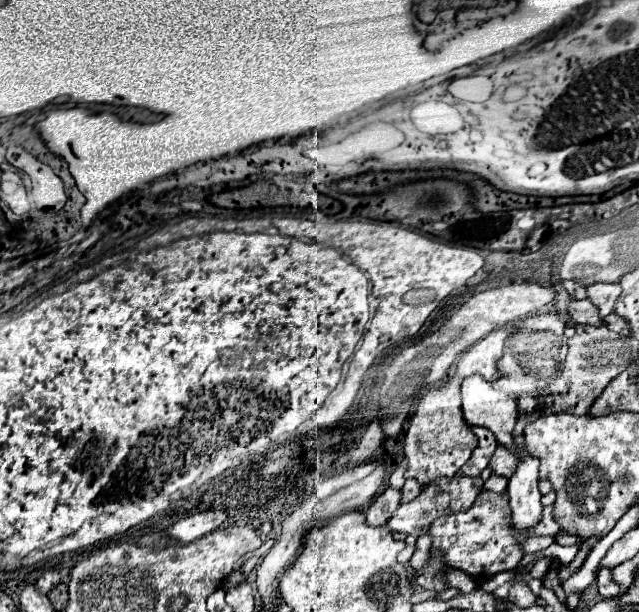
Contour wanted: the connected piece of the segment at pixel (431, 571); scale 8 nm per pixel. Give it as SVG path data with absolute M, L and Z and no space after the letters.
M431 554L429 562L425 568L417 570L417 576L411 576L411 580L415 580L421 588L433 590L433 592L441 592L447 586L441 580L441 568L445 566L445 562L439 558L439 554Z

